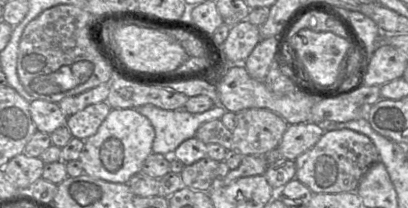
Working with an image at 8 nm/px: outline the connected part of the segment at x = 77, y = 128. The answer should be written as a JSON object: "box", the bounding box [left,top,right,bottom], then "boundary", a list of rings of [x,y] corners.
{"box":[66,102,111,140],"boundary":[[[107,102],[91,104],[83,110],[68,116],[66,127],[73,137],[85,140],[97,132],[110,110],[111,107]]]}

